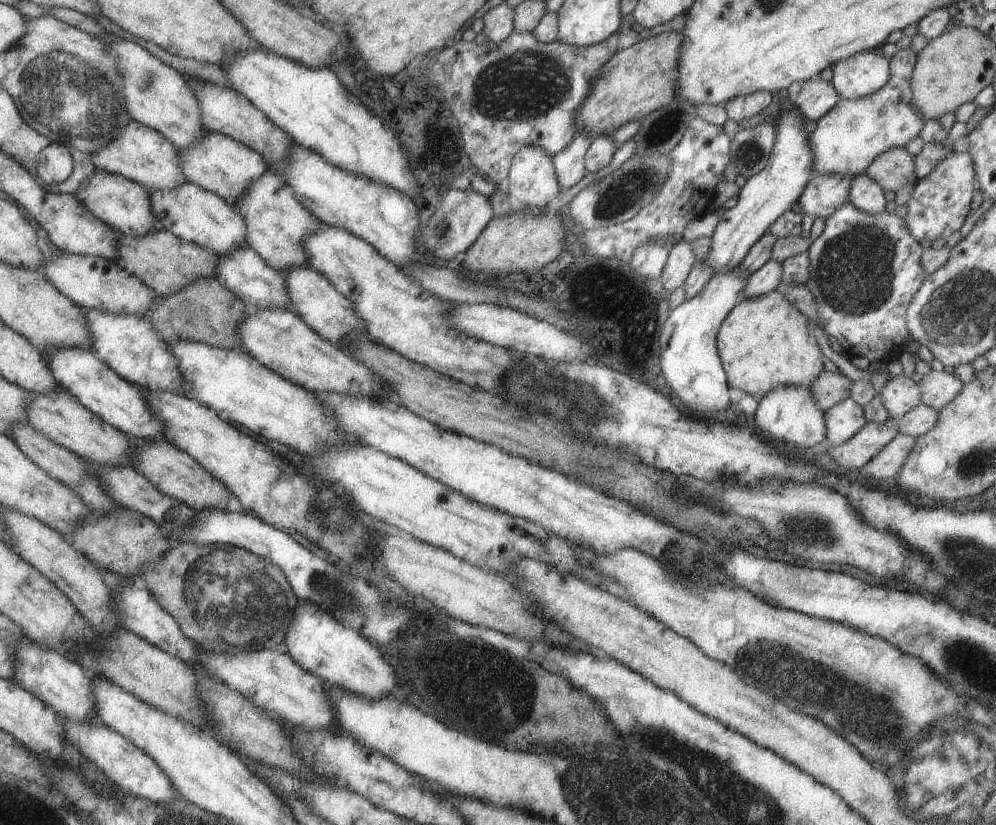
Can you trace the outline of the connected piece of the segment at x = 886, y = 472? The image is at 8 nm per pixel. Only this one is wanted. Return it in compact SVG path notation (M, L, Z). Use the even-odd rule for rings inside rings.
M897 434L885 448L881 448L867 464L859 468L859 474L869 480L893 480L901 470L905 456L913 450L913 444L913 436Z

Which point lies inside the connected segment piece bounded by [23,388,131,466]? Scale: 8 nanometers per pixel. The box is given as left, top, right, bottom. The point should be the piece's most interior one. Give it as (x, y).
(60, 417)

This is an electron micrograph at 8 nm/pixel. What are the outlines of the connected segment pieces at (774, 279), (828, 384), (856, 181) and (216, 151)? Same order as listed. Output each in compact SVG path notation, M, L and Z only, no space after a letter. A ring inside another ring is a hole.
M767 260L757 272L753 272L747 278L745 284L745 300L759 300L761 296L777 290L781 286L781 276L783 276L783 266L777 260Z
M821 372L807 388L815 398L817 406L825 412L831 406L847 400L851 396L851 380L843 372Z
M865 172L851 178L851 188L849 188L849 202L867 212L867 214L881 214L885 208L885 198L883 198L883 188L871 180Z
M203 132L195 144L177 150L179 168L185 176L185 182L199 186L201 190L215 192L223 200L227 200L231 206L235 200L247 190L247 186L267 172L267 164L259 152L253 152L249 146L233 140L231 136L217 134L217 132Z

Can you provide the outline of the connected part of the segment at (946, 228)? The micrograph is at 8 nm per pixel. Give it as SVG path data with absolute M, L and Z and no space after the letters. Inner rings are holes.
M969 152L963 154L947 154L927 176L915 182L915 188L911 192L909 202L905 204L905 226L909 234L917 242L933 242L935 246L943 244L953 232L959 232L963 226L967 214L971 212L971 200L973 192L977 190L975 184L975 168L973 168L973 158Z

